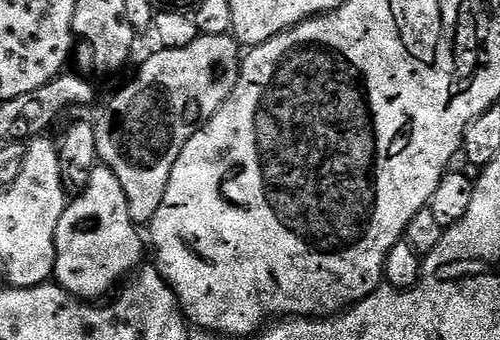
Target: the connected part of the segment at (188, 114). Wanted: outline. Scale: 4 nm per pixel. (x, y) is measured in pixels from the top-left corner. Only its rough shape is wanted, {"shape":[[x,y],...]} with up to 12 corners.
{"shape":[[232,33],[154,54],[96,119],[131,220],[241,75]]}

